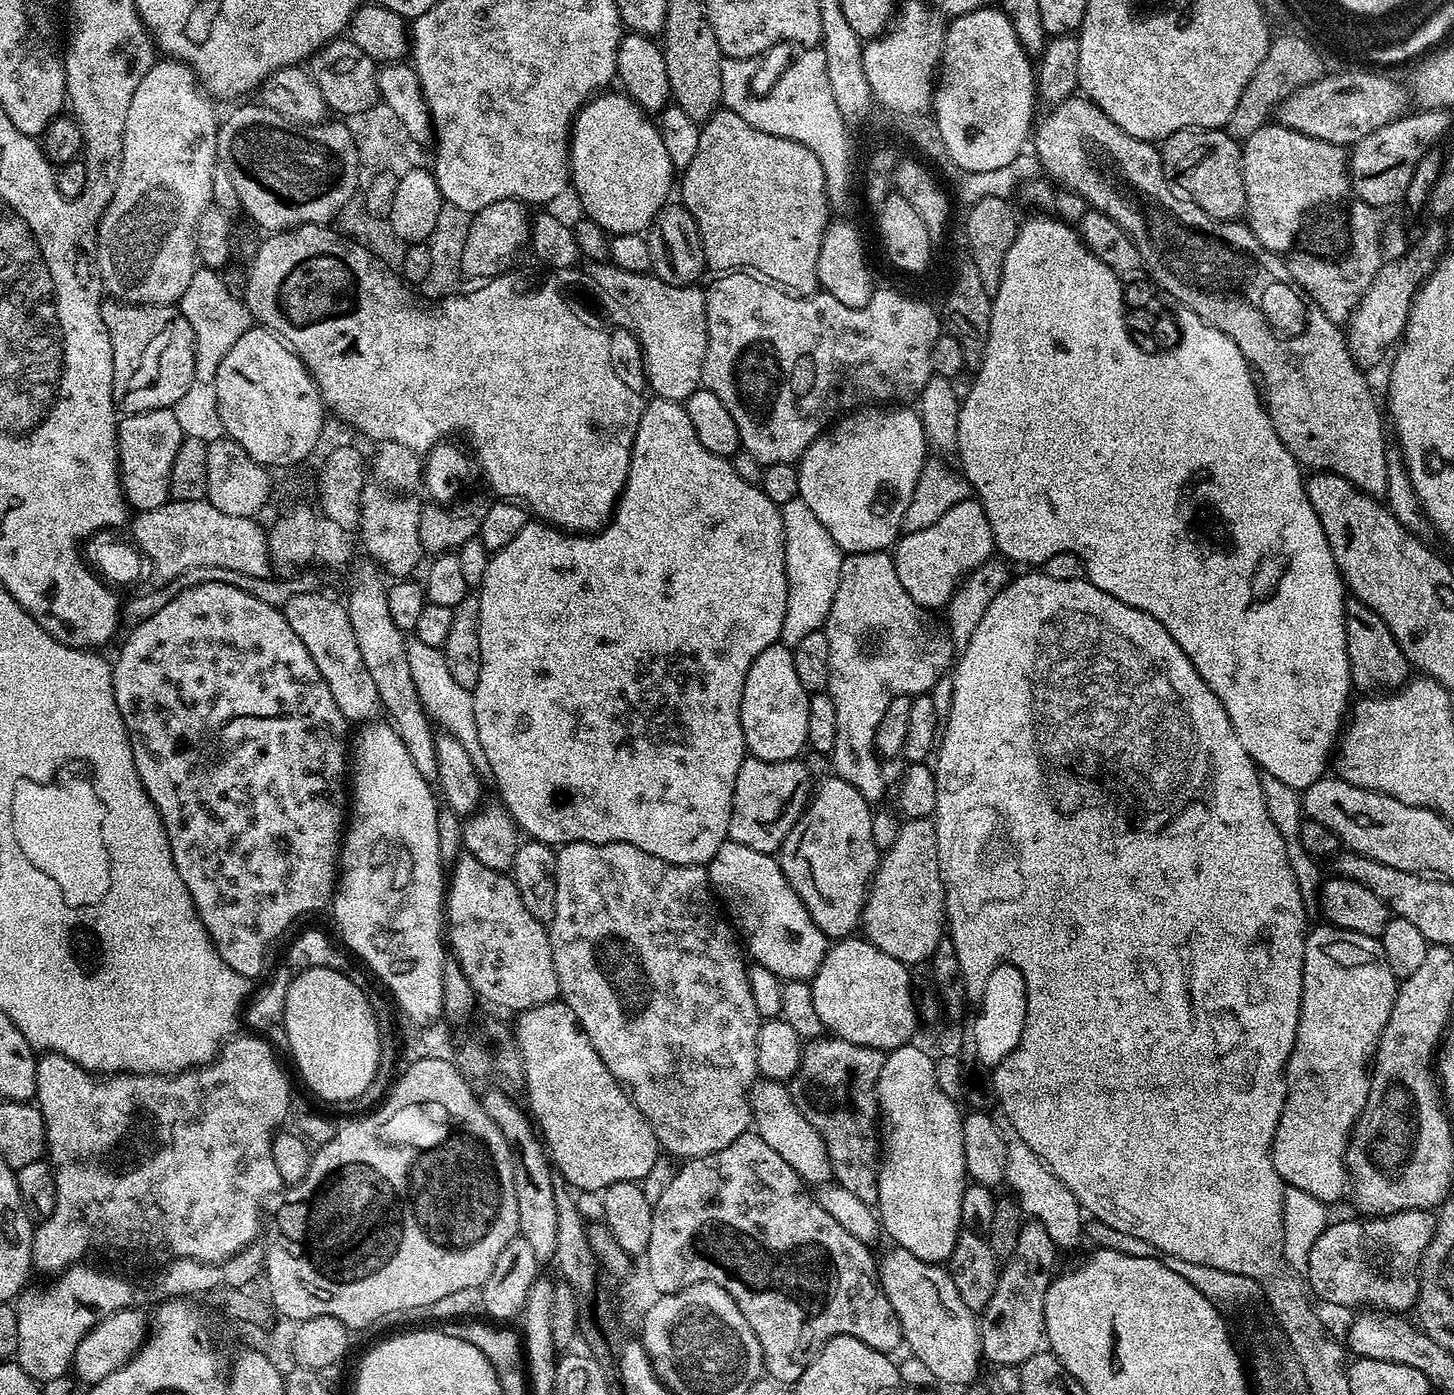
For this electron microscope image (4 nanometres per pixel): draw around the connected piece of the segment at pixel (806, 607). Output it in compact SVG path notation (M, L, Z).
M802 499L786 502L780 508L780 517L784 523L784 545L786 546L786 578L788 579L788 597L786 598L786 618L782 618L782 630L779 643L795 646L806 638L806 634L814 634L821 631L830 614L830 606L834 606L834 594L838 594L838 582L845 553L830 538L826 526L814 518L810 506Z

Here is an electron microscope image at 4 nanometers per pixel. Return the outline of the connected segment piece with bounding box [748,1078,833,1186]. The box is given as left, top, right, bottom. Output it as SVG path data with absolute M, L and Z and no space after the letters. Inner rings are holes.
M760 1078L753 1084L748 1097L752 1107L751 1127L756 1135L762 1138L762 1142L766 1142L766 1146L774 1146L774 1150L786 1161L786 1166L790 1166L790 1170L794 1170L794 1174L798 1174L805 1185L819 1186L829 1183L833 1179L830 1154L826 1154L826 1144L822 1142L818 1130L814 1130L814 1126L810 1126L810 1122L806 1122L802 1110L798 1110L798 1106L792 1097L791 1087L778 1080Z

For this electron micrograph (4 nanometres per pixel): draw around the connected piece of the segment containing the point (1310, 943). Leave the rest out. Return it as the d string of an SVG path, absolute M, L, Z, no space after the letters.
M1331 926L1323 927L1313 927L1304 942L1300 1017L1296 1041L1288 1066L1284 1069L1286 1095L1272 1139L1272 1165L1287 1187L1306 1190L1306 1194L1314 1194L1314 1198L1326 1206L1332 1206L1343 1192L1345 1195L1349 1183L1344 1151L1348 1148L1352 1128L1366 1106L1370 1065L1376 1055L1382 1030L1390 1018L1398 981L1386 962L1384 948L1377 937L1354 934L1350 930Z

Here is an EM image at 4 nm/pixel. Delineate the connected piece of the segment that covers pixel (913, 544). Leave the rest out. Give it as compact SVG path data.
M969 498L958 502L938 522L913 532L904 532L897 539L891 553L898 582L906 594L929 610L943 609L951 602L960 581L978 566L993 559L996 543L990 530L990 518L979 500Z

